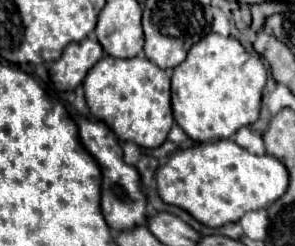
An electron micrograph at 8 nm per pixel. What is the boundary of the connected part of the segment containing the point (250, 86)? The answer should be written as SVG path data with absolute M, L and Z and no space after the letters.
M211 32L195 42L187 58L173 70L171 108L175 122L195 142L231 138L241 126L259 118L265 80L267 70L259 56L249 54L237 38Z

